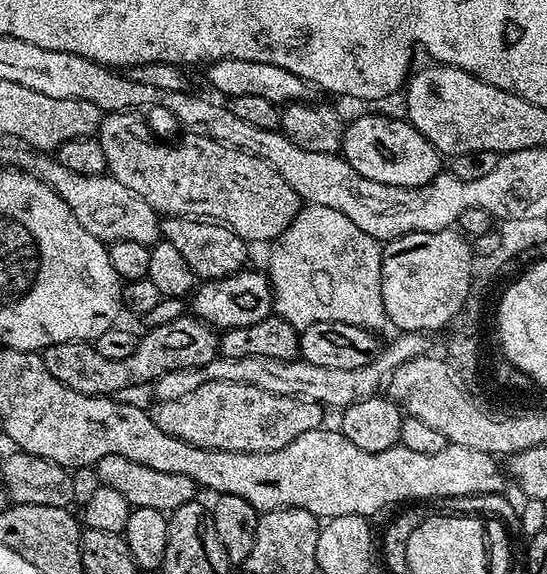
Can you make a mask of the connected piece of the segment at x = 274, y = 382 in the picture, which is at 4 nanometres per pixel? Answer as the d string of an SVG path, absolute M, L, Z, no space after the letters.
M406 331L395 336L392 344L385 346L370 365L362 365L362 369L326 369L326 365L310 365L305 359L277 361L274 357L226 357L220 355L206 365L198 365L194 369L174 369L170 373L162 373L154 384L156 399L159 402L175 401L192 390L206 385L210 381L238 381L246 385L254 385L254 389L266 389L266 393L278 393L282 396L306 399L311 403L319 403L325 408L343 409L358 401L366 401L374 397L391 380L393 373L406 361L414 361L420 355L429 354L429 336L418 331Z

